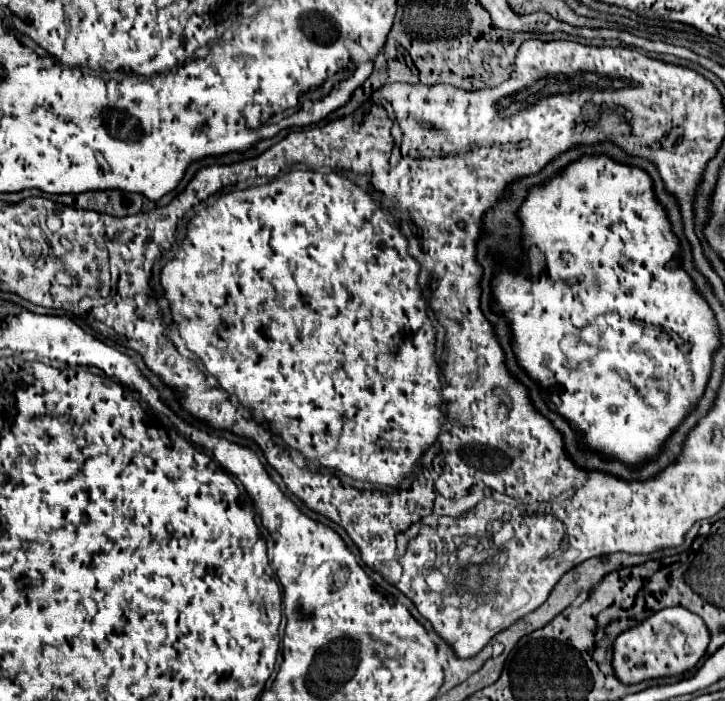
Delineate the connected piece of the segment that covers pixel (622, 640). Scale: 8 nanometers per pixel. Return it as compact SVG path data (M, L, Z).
M668 607L654 613L650 619L642 621L638 627L632 627L618 635L614 641L612 665L616 677L624 683L640 683L644 679L656 677L674 677L692 669L708 647L708 629L696 613L684 607Z

